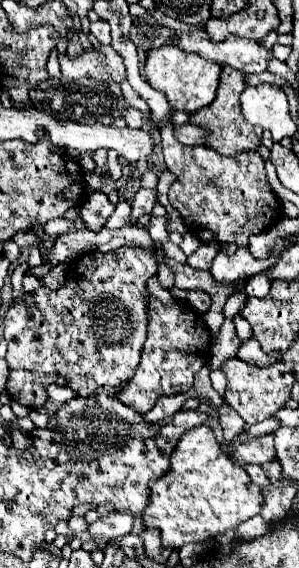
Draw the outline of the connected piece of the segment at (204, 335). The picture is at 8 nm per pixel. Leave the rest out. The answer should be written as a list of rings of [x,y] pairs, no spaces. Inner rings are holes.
[[[153,296],[149,298],[149,338],[145,340],[141,362],[119,400],[135,412],[147,414],[159,396],[171,396],[187,392],[193,386],[195,372],[209,358],[209,332],[203,318],[183,304],[161,304]]]

